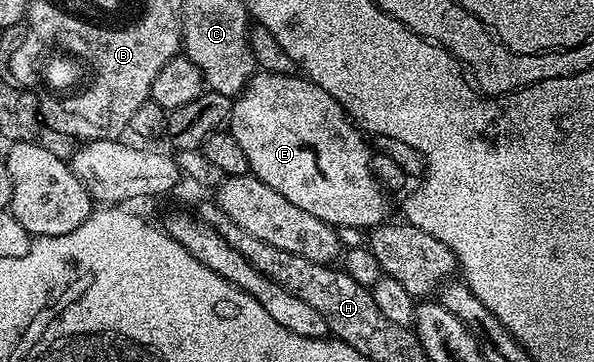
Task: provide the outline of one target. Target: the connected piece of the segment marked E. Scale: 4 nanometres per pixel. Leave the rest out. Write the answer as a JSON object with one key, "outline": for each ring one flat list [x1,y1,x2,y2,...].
{"outline":[[257,72,253,74,252,79,248,81,244,88,244,93,233,101,232,110,228,114,226,129,229,134,234,136,238,148,242,148,242,156,246,156,249,171,258,180,262,180,262,184,274,188,274,192,278,192,281,196,286,196,286,200,290,200,290,204,302,208,302,212,310,212,310,216,318,216,318,220,322,220,333,228,345,226,346,228,356,228,361,232,368,232,371,231,373,226,385,224,386,216,384,216,384,213,388,210,387,204,384,203,386,191,380,186,378,179,373,174,372,158,374,154,369,145,364,144,365,135,358,132,352,119,342,108,342,104,338,104,338,100,334,100,334,96,330,96,330,92,322,92,322,88,318,88,318,84,314,84,309,78,297,76,295,73,269,74]]}

